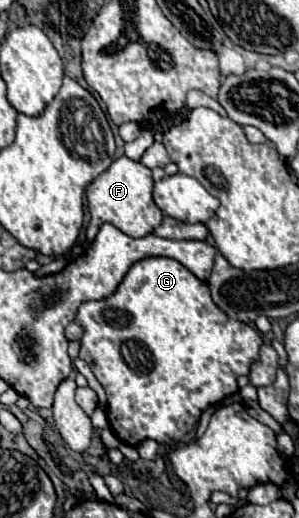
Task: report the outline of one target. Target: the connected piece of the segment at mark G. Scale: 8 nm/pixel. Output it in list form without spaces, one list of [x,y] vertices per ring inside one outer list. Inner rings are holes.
[[[148,257],[142,259],[138,263],[134,263],[130,267],[130,271],[126,273],[124,281],[120,283],[120,287],[116,289],[116,293],[108,299],[102,301],[86,301],[80,305],[78,309],[78,317],[76,321],[84,327],[84,337],[80,341],[80,357],[90,365],[92,373],[96,375],[96,379],[100,381],[100,385],[104,387],[106,395],[108,395],[108,421],[110,421],[110,429],[118,435],[120,441],[128,443],[128,445],[138,445],[144,439],[154,439],[158,443],[174,443],[180,441],[188,431],[192,431],[198,421],[200,415],[206,407],[220,403],[222,399],[234,395],[238,391],[238,377],[240,375],[248,375],[250,365],[258,359],[258,351],[262,347],[262,337],[260,333],[246,323],[240,323],[232,317],[228,317],[224,311],[220,311],[212,297],[210,297],[210,289],[204,281],[200,281],[194,273],[190,273],[184,265],[180,265],[176,259],[168,259],[168,257]]]

